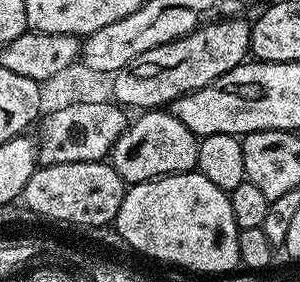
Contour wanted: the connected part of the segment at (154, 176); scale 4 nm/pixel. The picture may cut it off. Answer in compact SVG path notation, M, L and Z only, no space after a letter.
M144 110L131 121L124 133L114 142L110 153L112 169L124 179L125 185L141 184L147 180L158 180L162 176L173 176L183 172L197 171L198 146L200 140L171 110Z

